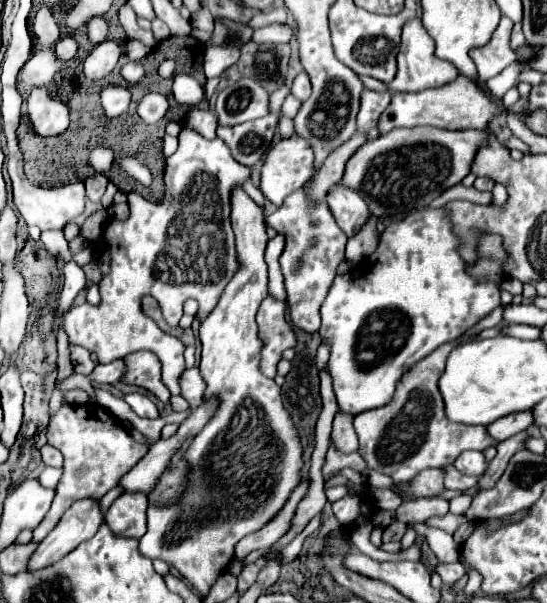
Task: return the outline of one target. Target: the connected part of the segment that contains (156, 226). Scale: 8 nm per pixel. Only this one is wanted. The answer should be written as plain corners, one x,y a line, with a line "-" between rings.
183,127
179,135
179,149
167,159
167,167
164,171
165,199
163,203
151,203
143,199
141,195
129,195
129,209
131,215
127,221
111,221
105,225
101,239
97,241
99,251
111,251
111,271
103,277
99,283
101,291
101,303
96,306
85,302
72,308
63,319
63,328
67,333
69,343
82,347
91,347
99,357
99,363
111,363
115,359
127,357
133,351
149,349
153,351
161,365
163,365
163,381
171,389
171,393
179,393
179,377
183,375
185,361
183,351
185,345
175,339
173,335
163,333
141,309
141,299
145,295
151,295
159,301
163,317
169,325
177,325
183,315
183,303
187,299
199,301
199,317
207,317
207,313
215,307
221,291
233,277
237,265
235,259
235,239
231,231
231,191
235,187
241,187
251,175
251,169
245,165
239,165
227,145
221,139
203,139
193,129

